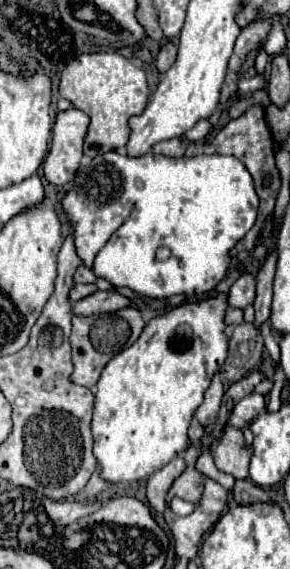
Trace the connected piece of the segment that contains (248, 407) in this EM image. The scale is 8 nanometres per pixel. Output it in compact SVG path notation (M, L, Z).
M250 393L250 395L246 395L244 399L240 399L236 403L236 407L232 409L232 415L230 415L230 423L234 427L244 429L264 409L266 409L266 399L262 395L258 395L258 393Z

